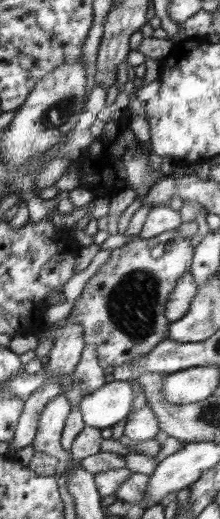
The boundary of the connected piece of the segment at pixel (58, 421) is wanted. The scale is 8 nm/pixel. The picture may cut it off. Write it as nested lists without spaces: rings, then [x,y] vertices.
[[[63,394],[50,400],[40,414],[38,430],[31,444],[35,452],[44,452],[58,459],[54,475],[58,476],[58,479],[65,474],[66,466],[70,462],[71,452],[64,450],[61,445],[61,434],[72,408],[70,400]]]

